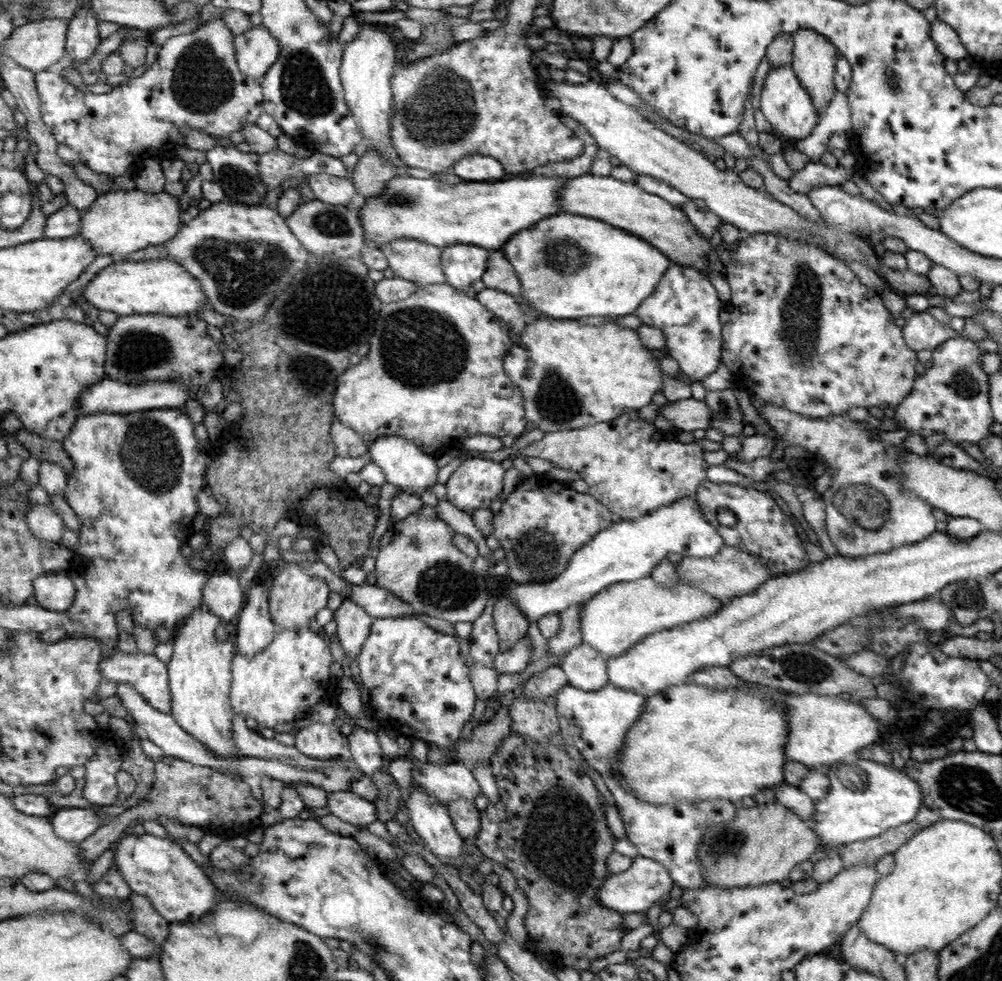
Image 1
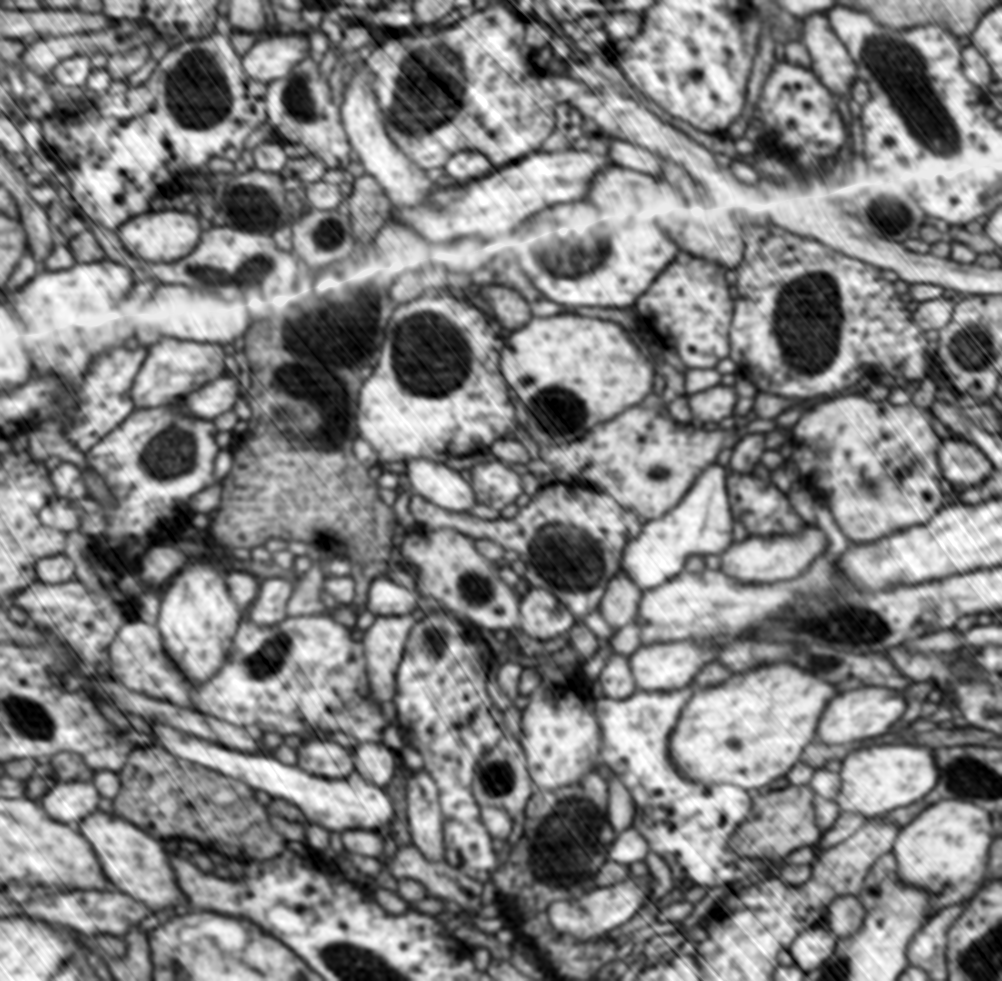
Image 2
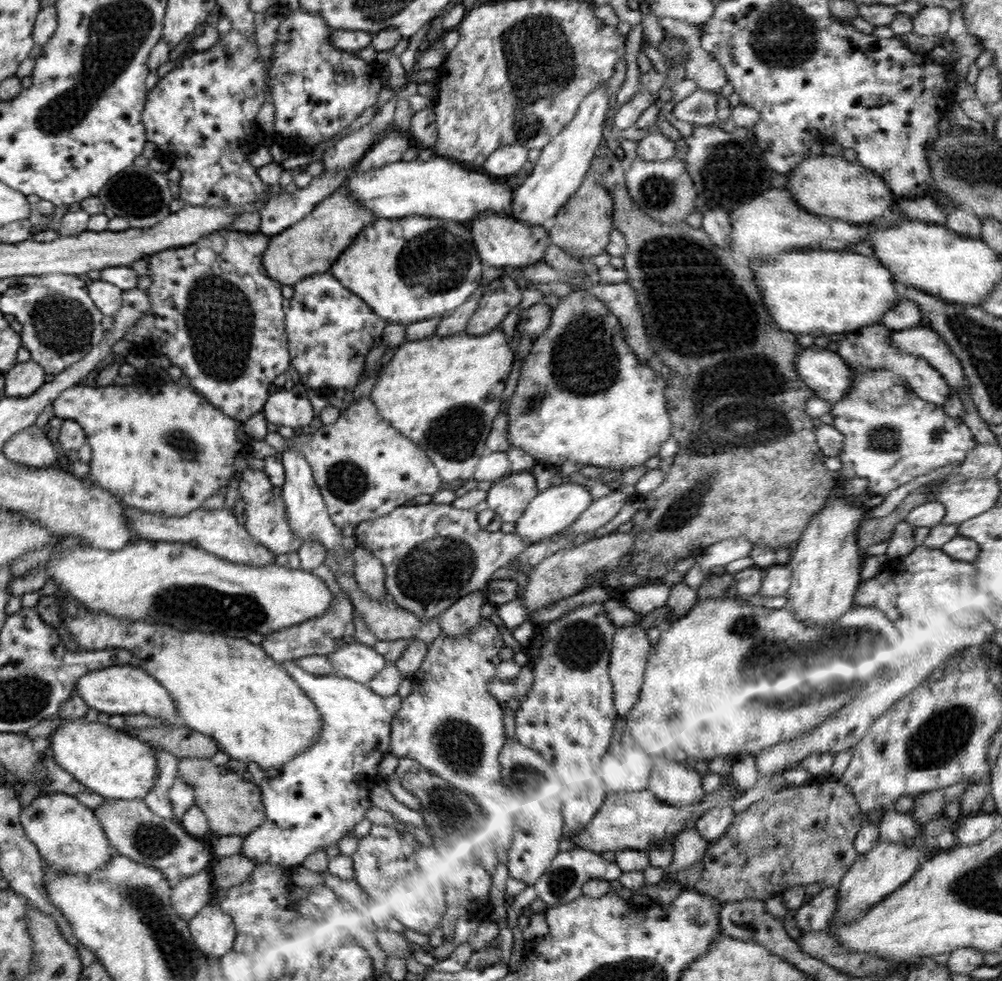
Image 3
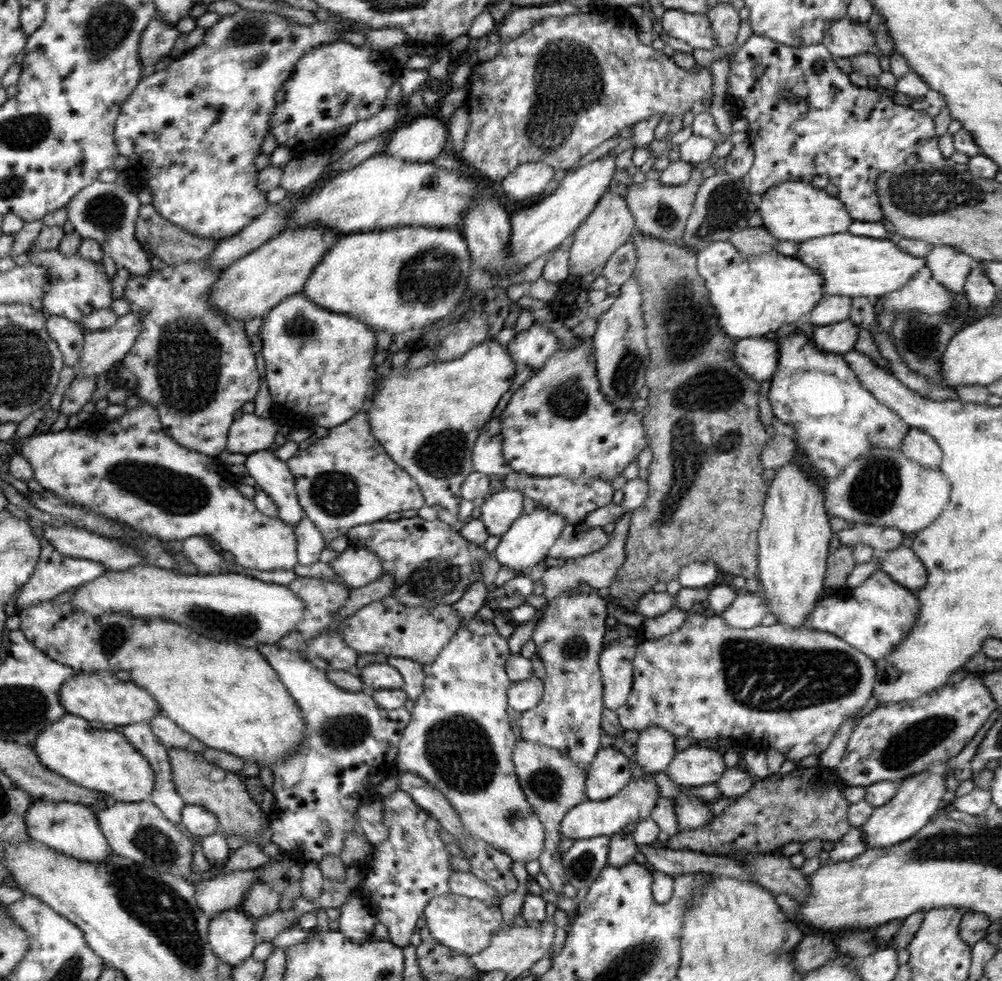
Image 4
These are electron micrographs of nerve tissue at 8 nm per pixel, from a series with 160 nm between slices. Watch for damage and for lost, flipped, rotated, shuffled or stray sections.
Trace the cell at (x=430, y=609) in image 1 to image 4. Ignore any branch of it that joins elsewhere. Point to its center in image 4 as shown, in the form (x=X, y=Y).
(x=597, y=569)

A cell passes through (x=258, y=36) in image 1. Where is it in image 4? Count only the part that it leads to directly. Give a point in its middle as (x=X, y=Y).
(x=694, y=30)

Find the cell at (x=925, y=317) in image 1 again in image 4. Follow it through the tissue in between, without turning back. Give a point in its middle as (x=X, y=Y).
(x=67, y=335)

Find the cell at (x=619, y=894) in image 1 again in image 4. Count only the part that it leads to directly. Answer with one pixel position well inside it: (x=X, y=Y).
(x=460, y=924)

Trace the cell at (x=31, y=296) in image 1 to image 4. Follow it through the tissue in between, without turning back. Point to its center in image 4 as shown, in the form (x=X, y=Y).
(x=851, y=265)

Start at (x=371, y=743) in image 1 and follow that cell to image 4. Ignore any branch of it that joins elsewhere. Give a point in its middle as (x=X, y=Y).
(x=653, y=748)

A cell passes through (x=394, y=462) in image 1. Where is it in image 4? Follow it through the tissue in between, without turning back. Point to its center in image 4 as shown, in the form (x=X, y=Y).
(x=523, y=544)

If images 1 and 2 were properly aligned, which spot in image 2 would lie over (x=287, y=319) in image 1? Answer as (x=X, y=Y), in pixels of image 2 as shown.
(x=300, y=334)

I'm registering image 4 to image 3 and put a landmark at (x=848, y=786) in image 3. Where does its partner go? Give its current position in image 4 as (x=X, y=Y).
(x=848, y=765)

